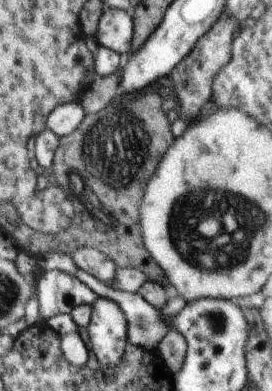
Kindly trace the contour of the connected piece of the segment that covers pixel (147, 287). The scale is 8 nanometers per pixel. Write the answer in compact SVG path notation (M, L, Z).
M153 92L120 93L103 111L87 114L72 134L59 137L50 171L55 174L57 186L72 201L74 217L64 231L44 233L42 246L42 258L54 250L71 253L73 248L92 247L108 255L117 268L139 269L149 280L137 293L159 309L167 304L170 292L155 281L165 272L145 247L139 205L156 166L175 141L172 125L162 111L162 102Z

